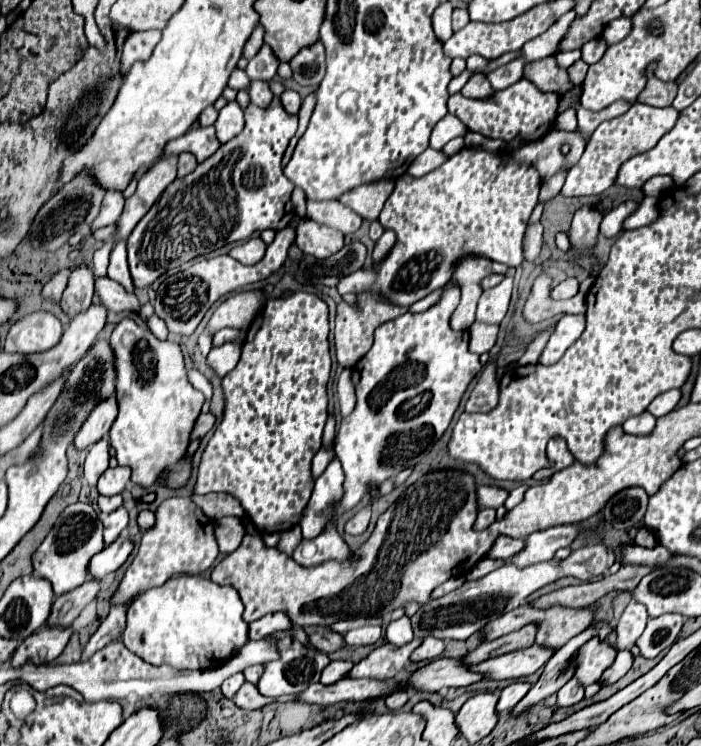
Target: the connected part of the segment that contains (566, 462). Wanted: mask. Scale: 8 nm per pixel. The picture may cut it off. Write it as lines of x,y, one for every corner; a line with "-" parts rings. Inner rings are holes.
555,437
555,439
549,441
549,445
547,445
547,459
551,461
551,465
545,467
545,469
541,469
541,471
537,471
537,473
533,475
535,481
549,479
555,471
565,469
565,467
569,467
569,465
575,461
575,457
567,451
565,439
561,439
561,437

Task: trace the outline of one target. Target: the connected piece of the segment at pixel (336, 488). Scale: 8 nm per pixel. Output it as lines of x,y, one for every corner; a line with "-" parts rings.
337,457
331,459
331,463
327,465
325,473
315,481
315,489
313,495
305,507
305,511
301,513
301,531
305,539
313,539
321,533
321,529
325,527
329,513
331,513
331,503
341,499
343,495
343,469
341,469
341,461

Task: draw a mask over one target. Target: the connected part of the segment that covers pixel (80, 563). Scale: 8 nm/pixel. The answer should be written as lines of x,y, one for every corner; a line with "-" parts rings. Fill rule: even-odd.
77,501
61,511
57,523
33,553
33,569
39,577
51,581
55,595
63,595
87,581
87,563
103,547
103,525
97,511
89,503

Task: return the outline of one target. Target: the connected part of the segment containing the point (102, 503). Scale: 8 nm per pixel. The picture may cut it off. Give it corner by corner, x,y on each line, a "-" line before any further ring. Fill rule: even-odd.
101,495
101,497
99,497
99,509
101,509
103,513
111,513
111,511
115,511
117,507
121,507
121,503
123,503
121,495
113,495
113,497
105,497
105,495

